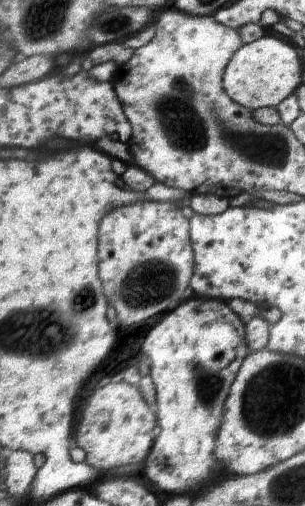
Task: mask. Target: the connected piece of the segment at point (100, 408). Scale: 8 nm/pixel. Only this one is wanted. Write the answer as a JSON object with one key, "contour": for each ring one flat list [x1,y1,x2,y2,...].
{"contour":[[121,378,108,383,106,387,96,388,77,426,76,440,72,447,84,451,87,465,103,474,143,463,159,433,154,408,142,398,138,388,125,383]]}

